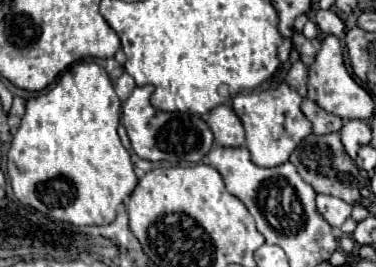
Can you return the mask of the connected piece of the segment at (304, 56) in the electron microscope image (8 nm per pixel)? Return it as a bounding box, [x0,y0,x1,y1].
[293,33,319,67]

